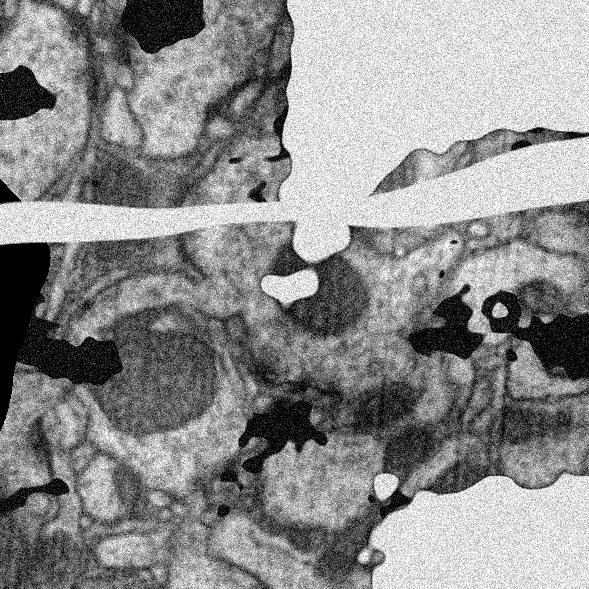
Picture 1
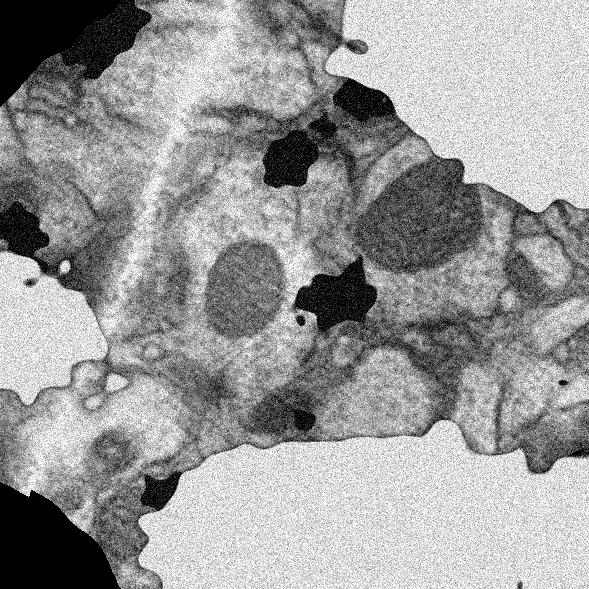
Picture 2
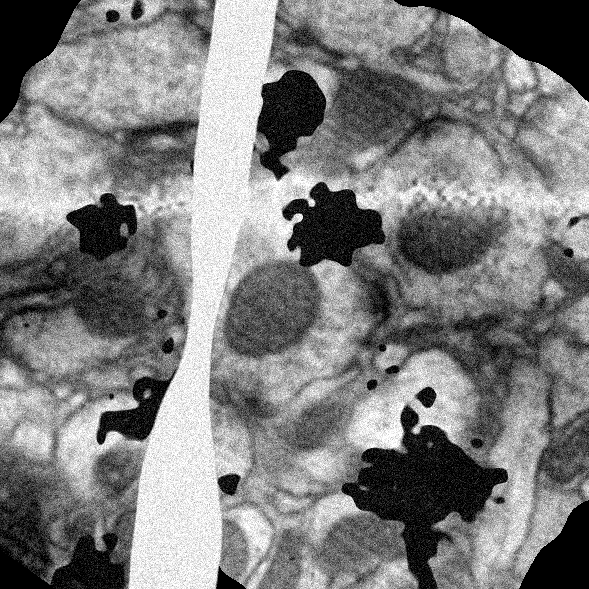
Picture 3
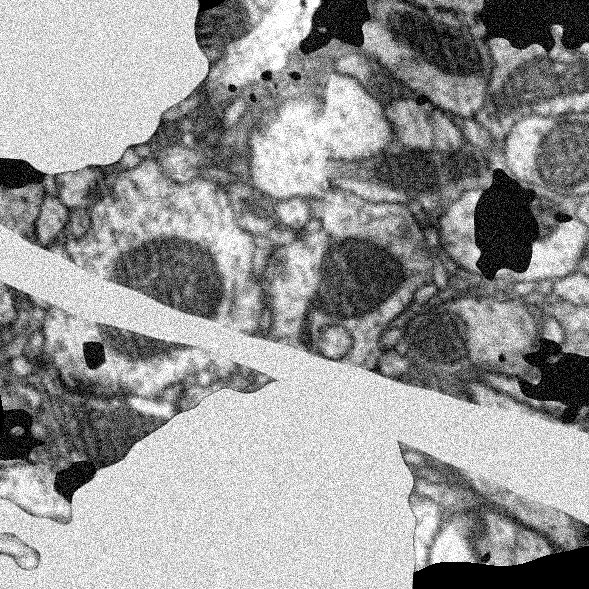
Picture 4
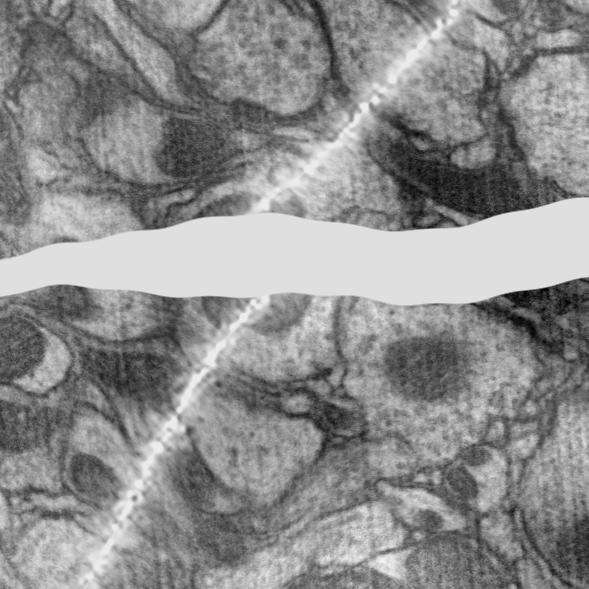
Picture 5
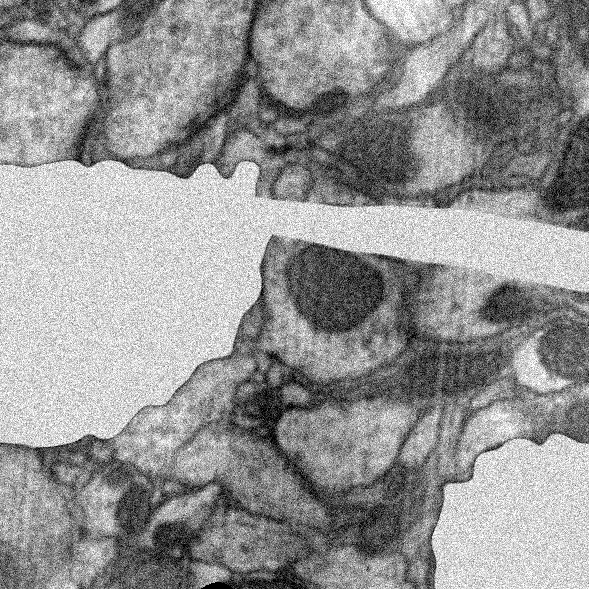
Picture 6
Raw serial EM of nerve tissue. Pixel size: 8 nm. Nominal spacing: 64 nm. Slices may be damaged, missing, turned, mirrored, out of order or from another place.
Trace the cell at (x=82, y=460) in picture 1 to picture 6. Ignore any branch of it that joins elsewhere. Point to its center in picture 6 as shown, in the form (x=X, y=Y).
(x=99, y=451)

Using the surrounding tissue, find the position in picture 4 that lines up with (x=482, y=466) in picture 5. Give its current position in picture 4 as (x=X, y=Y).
(x=84, y=181)

